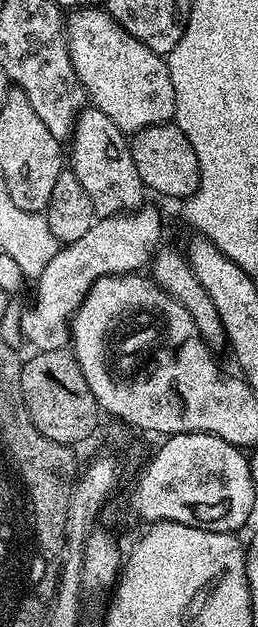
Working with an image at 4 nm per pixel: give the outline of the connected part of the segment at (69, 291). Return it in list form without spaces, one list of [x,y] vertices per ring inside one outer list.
[[[143,206],[133,214],[119,214],[116,216],[103,216],[101,218],[95,219],[94,225],[88,230],[88,234],[84,234],[84,238],[76,238],[69,242],[63,243],[58,249],[58,253],[52,258],[52,262],[48,262],[48,266],[44,266],[42,273],[37,276],[36,284],[38,284],[38,297],[34,300],[34,308],[26,308],[22,313],[22,338],[23,341],[28,345],[31,344],[31,349],[34,352],[43,352],[44,350],[60,350],[61,348],[67,347],[71,343],[70,338],[70,321],[74,319],[74,312],[78,309],[80,305],[84,302],[84,298],[88,294],[88,290],[92,288],[95,282],[100,278],[105,276],[125,276],[128,272],[138,272],[139,270],[153,261],[156,253],[159,251],[160,243],[162,240],[162,216],[154,208],[149,208],[149,206]]]

